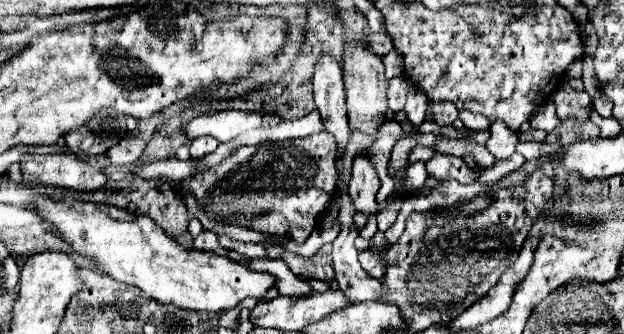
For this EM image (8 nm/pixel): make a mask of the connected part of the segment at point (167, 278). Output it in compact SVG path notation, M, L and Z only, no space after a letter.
M39 200L37 204L39 204L39 214L59 230L65 242L71 242L75 252L89 256L95 264L99 264L99 268L103 268L117 282L139 286L145 296L155 298L161 304L175 304L179 308L197 310L197 312L223 312L223 310L237 308L245 298L251 298L251 296L263 298L277 282L273 274L251 270L237 260L229 260L213 252L183 250L151 218L123 212L123 208L117 208L111 204L95 204L95 202L79 202L79 200L59 200L59 202Z

